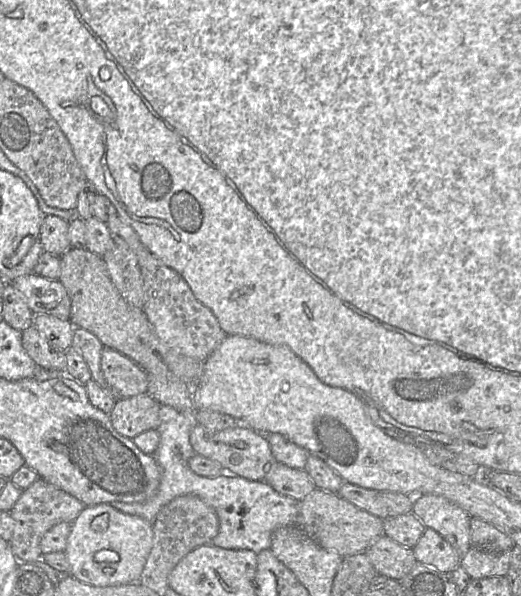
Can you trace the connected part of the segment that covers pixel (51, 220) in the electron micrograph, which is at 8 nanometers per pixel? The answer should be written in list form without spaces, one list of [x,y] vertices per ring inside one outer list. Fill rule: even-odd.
[[[46,215],[40,227],[40,241],[44,252],[61,256],[71,247],[68,238],[69,222],[55,215]]]

